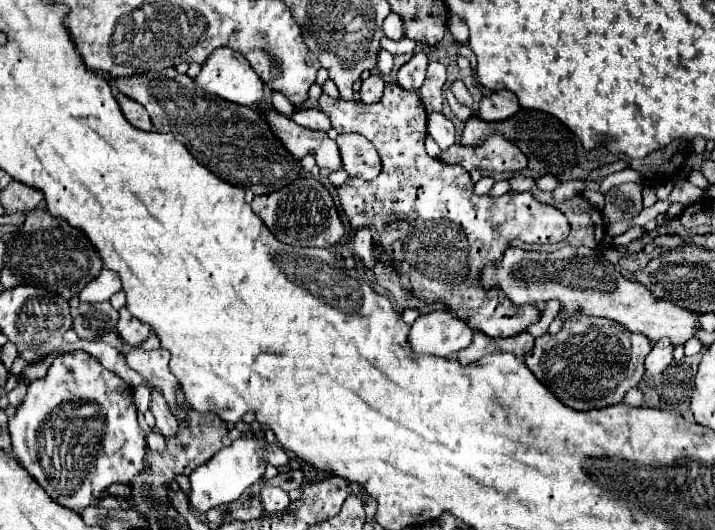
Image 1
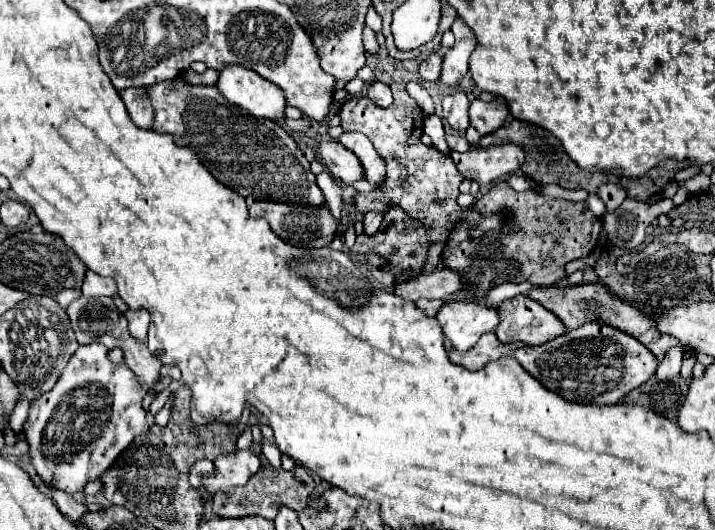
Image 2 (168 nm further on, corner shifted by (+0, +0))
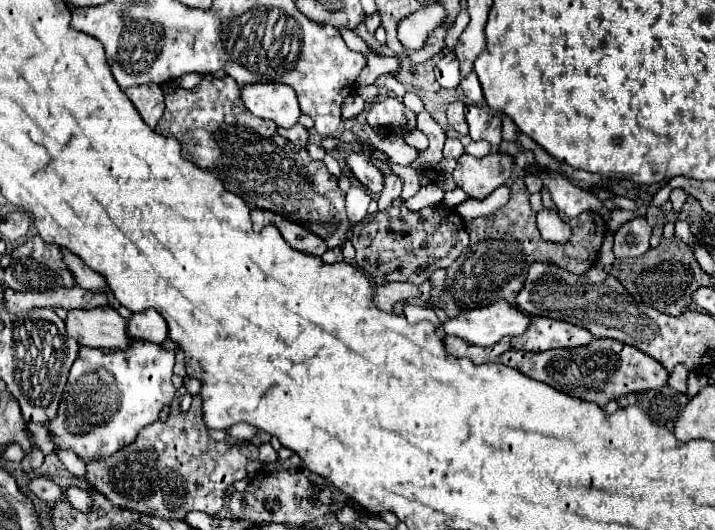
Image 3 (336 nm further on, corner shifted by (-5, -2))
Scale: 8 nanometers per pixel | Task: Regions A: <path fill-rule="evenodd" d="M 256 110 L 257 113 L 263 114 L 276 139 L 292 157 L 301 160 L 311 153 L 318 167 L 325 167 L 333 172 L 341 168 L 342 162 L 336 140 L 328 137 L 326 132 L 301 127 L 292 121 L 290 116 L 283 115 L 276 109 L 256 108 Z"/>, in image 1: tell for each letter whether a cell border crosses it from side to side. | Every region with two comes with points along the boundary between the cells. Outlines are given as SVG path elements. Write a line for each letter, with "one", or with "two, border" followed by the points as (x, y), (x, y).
A: one

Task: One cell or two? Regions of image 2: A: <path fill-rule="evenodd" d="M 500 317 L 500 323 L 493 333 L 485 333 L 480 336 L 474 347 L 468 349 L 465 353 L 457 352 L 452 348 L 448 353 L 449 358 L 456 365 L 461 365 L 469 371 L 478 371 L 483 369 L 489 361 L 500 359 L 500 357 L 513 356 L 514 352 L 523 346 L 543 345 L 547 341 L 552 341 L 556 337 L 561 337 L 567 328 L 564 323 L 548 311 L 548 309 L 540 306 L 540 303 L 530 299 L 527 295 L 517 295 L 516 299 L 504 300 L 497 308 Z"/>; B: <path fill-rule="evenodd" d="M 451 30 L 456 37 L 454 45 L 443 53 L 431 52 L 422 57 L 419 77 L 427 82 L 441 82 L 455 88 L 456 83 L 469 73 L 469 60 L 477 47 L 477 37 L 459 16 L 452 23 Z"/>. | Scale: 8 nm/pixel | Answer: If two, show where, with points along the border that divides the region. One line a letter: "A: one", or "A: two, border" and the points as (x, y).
A: two, border (493, 331), (502, 342), (519, 343), (521, 345)
B: two, border (443, 53), (438, 75), (439, 81)

